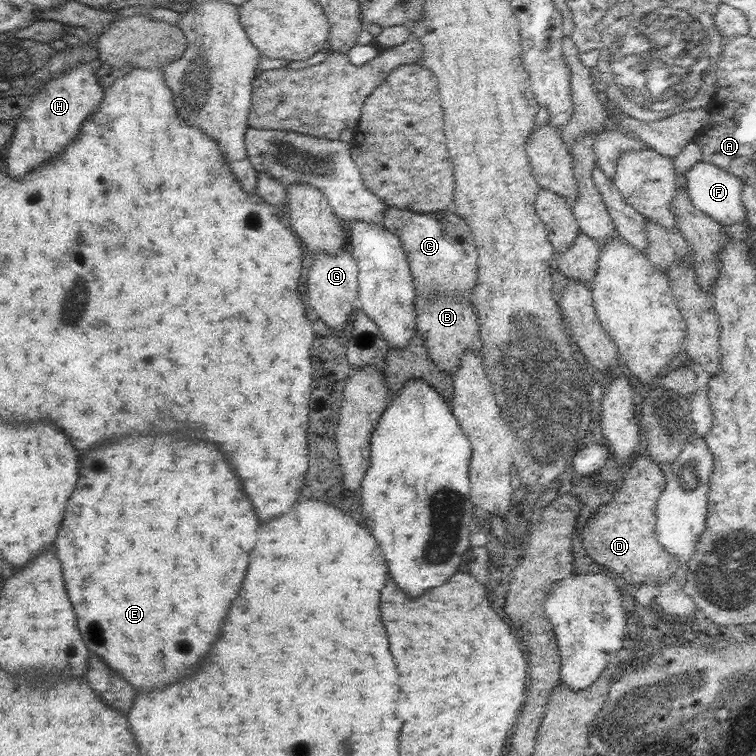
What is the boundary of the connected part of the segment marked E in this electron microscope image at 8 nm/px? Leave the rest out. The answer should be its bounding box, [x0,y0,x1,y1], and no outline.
[56,434,258,692]

